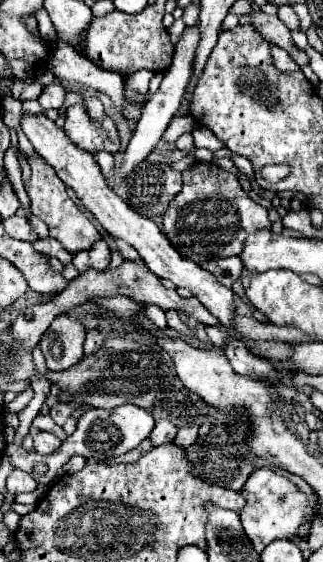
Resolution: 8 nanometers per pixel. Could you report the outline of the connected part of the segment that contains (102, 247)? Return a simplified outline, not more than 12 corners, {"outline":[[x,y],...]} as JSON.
{"outline":[[96,241],[88,251],[74,255],[78,273],[104,271],[110,265],[106,241]]}

